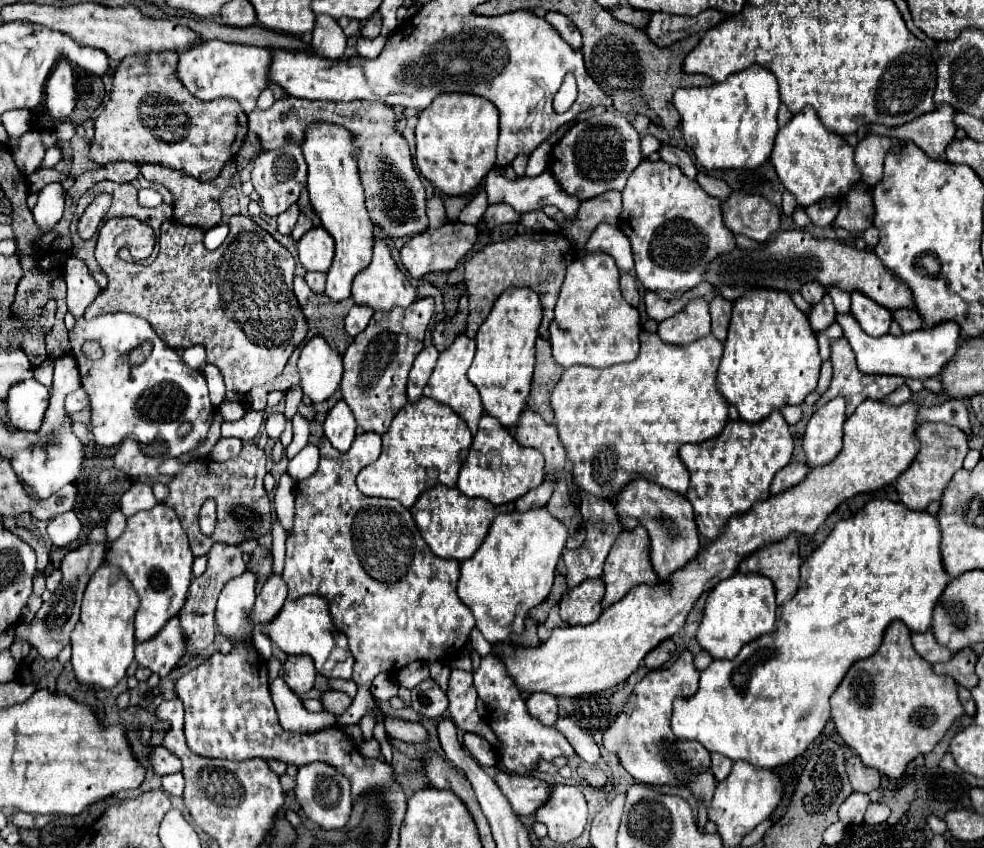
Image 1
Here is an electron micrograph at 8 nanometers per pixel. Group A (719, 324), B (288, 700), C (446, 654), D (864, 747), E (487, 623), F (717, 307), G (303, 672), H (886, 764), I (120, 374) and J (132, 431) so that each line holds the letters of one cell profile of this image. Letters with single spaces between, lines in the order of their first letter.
A F
B
C
D H
E
G
I J

